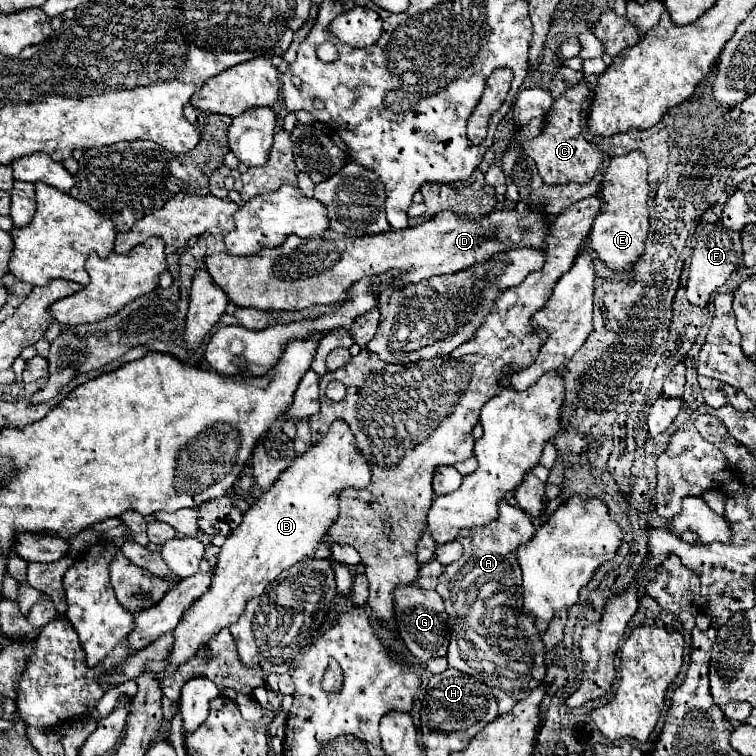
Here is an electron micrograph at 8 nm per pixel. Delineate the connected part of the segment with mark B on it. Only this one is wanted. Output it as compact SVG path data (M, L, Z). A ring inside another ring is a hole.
M334 421L330 431L320 439L320 445L310 447L294 459L274 485L244 513L240 527L226 537L218 563L212 567L210 589L182 615L166 657L166 667L156 675L158 683L170 677L182 663L196 657L196 653L212 641L220 629L236 623L244 613L246 603L260 597L266 585L274 581L280 571L292 567L304 557L310 557L338 517L338 491L344 487L360 489L366 487L368 481L370 467L358 453L350 427L344 421Z

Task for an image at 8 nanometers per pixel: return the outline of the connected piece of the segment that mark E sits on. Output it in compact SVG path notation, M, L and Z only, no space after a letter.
M630 151L622 157L612 157L604 171L602 181L602 213L592 225L592 247L598 251L600 259L612 269L628 269L644 253L644 239L648 235L648 163L642 151Z

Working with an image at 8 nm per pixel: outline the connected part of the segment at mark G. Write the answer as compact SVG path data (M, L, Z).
M416 583L398 585L394 589L394 621L398 625L400 635L404 637L404 645L410 653L420 659L428 661L430 657L442 657L448 649L448 613L444 611L444 601L438 597L436 591L420 589Z

